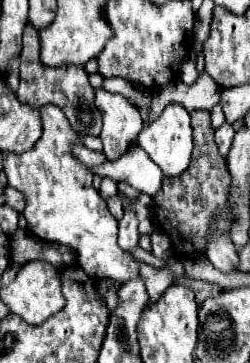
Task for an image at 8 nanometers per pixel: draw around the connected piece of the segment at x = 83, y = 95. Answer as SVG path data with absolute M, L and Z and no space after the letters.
M33 24L25 26L23 34L23 52L19 66L19 100L31 108L41 108L43 104L57 104L65 116L71 120L71 126L77 132L87 136L97 136L101 132L101 112L95 108L95 90L89 84L89 74L83 68L43 68L39 64L39 30Z

